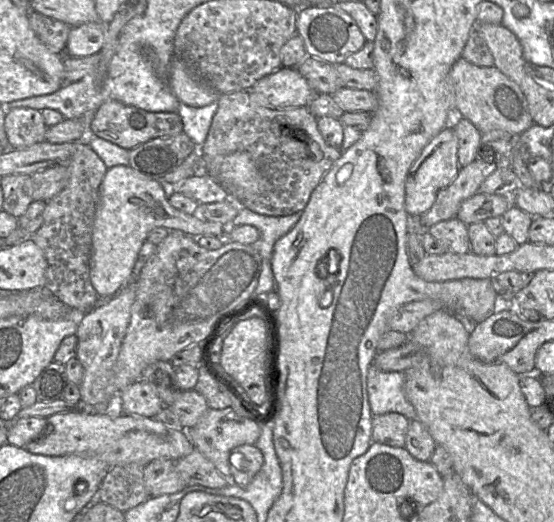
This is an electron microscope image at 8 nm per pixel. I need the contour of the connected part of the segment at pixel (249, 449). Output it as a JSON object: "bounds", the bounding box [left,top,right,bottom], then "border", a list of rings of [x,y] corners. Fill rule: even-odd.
{"bounds":[229,445,263,487],"border":[[[241,445],[234,448],[229,454],[231,478],[240,487],[246,487],[263,464],[263,453],[256,445]]]}

